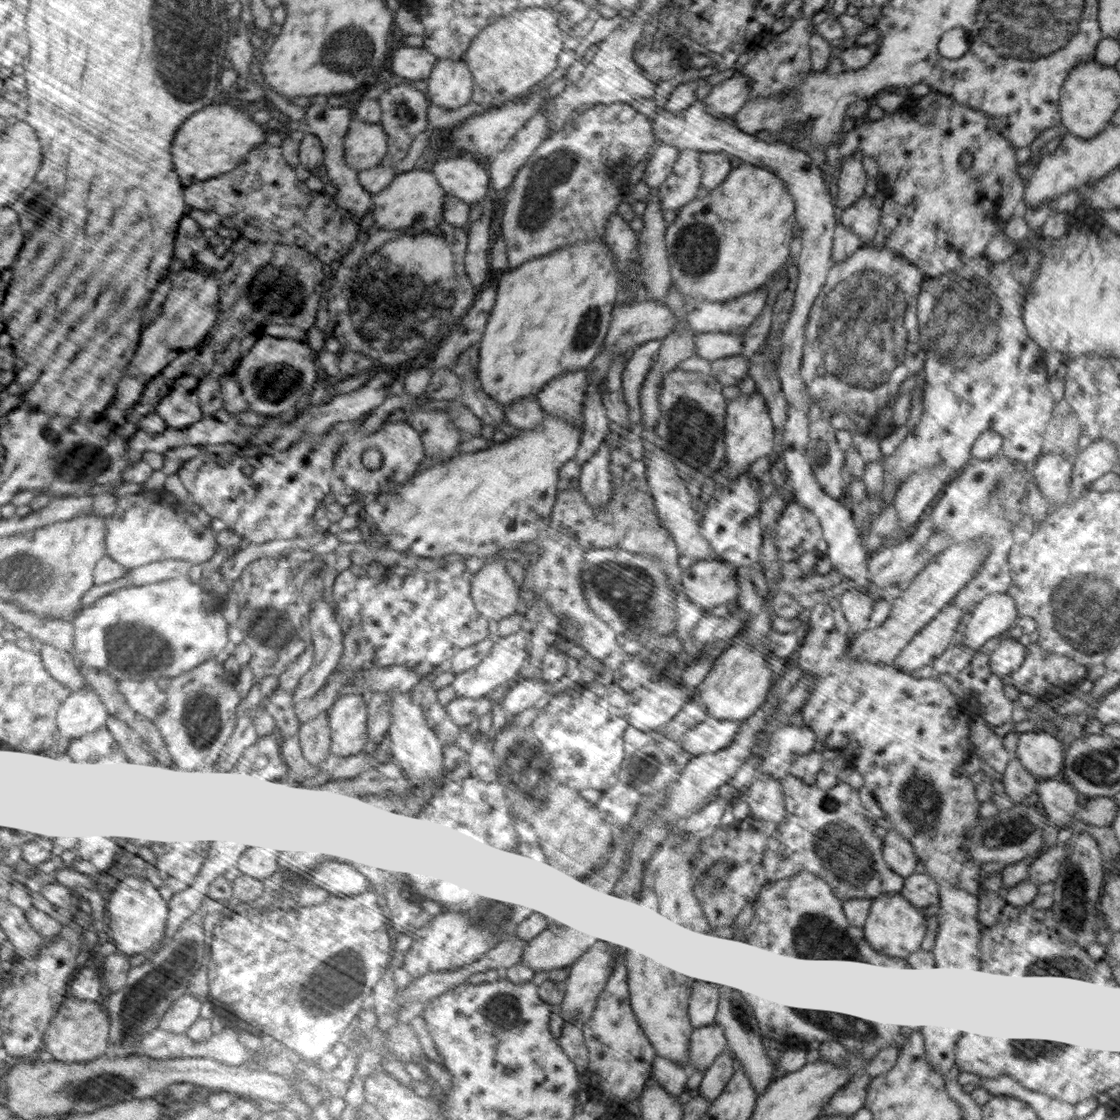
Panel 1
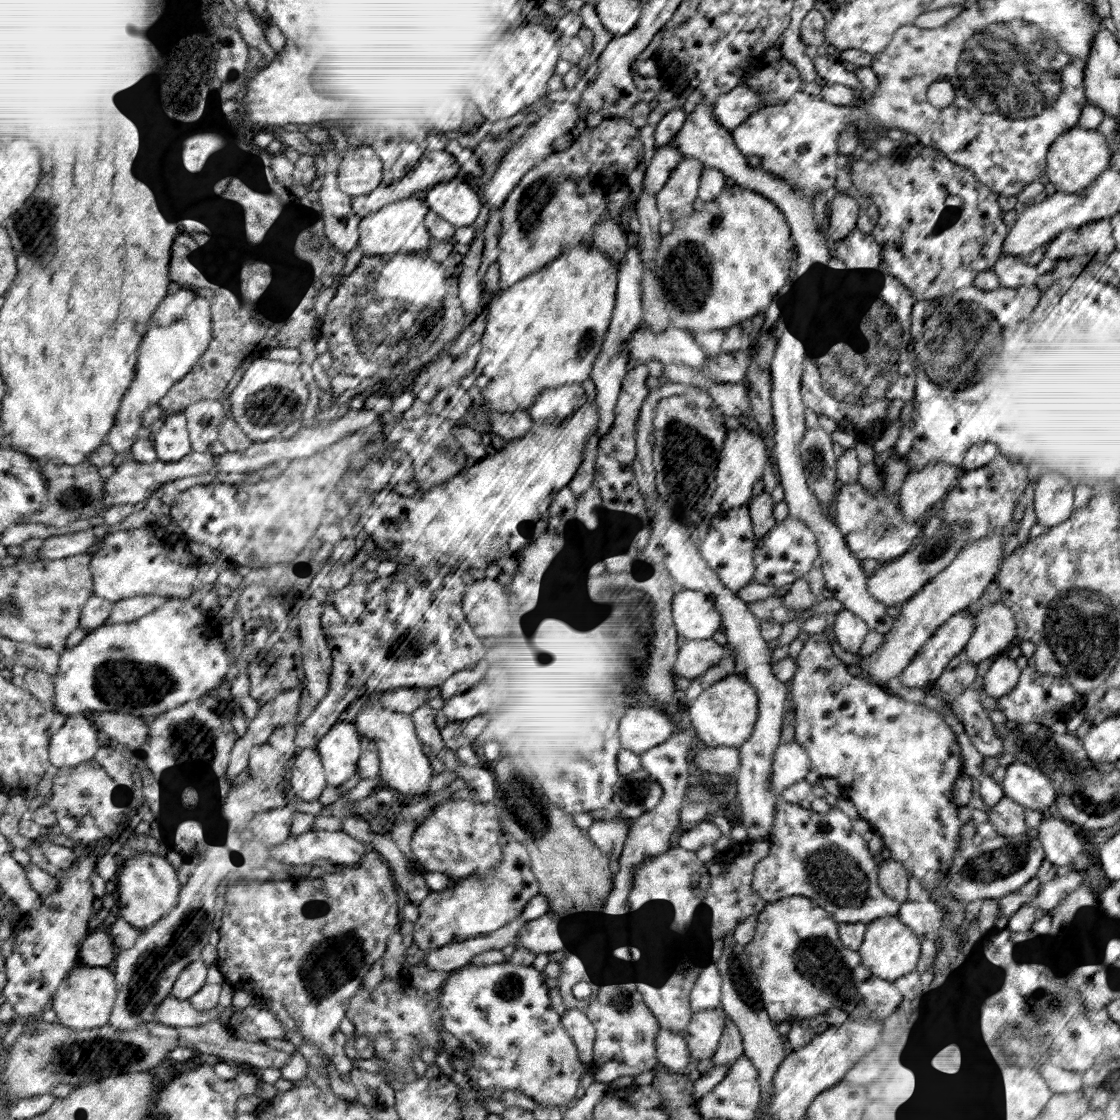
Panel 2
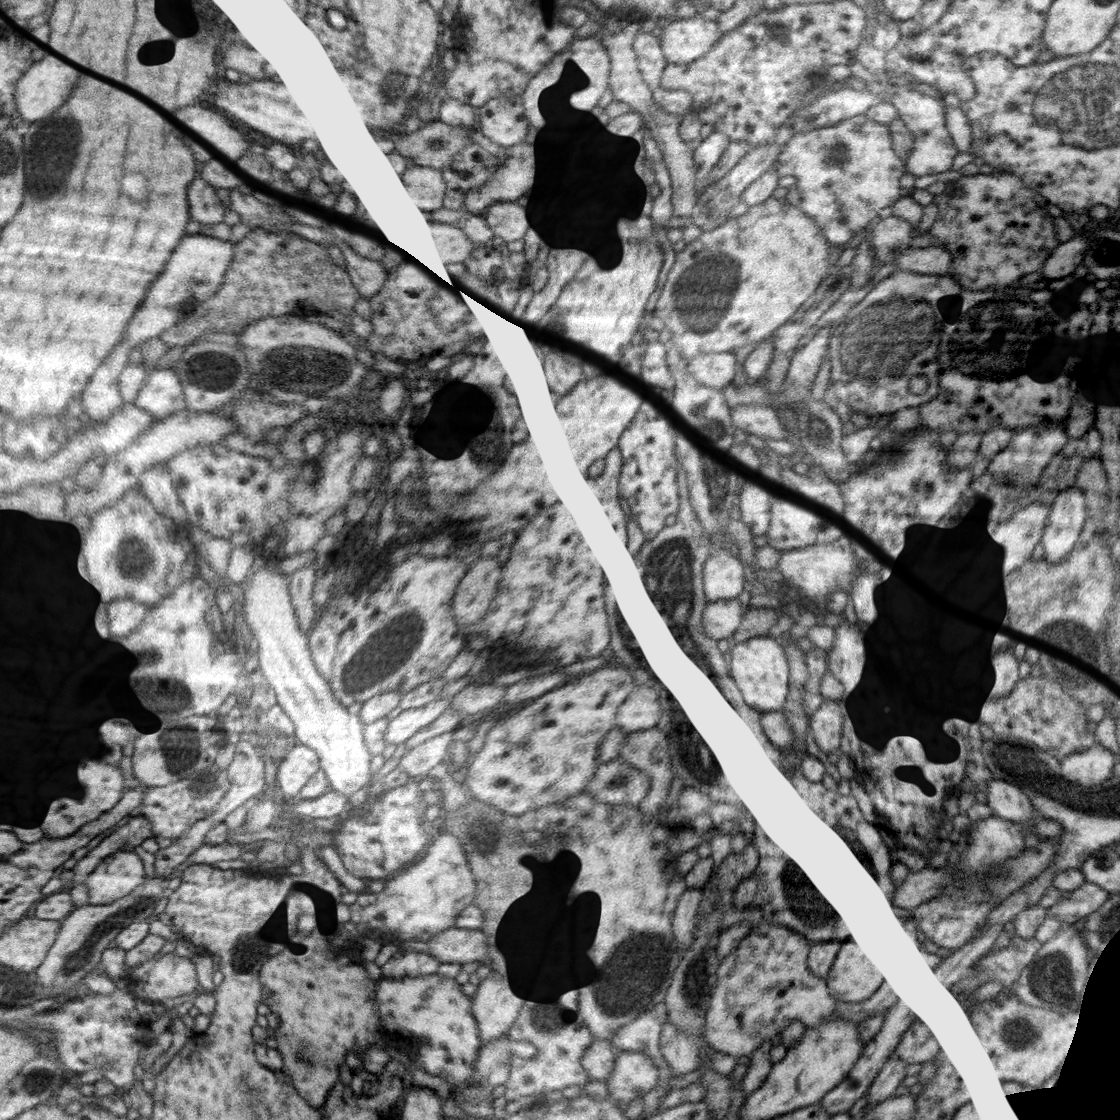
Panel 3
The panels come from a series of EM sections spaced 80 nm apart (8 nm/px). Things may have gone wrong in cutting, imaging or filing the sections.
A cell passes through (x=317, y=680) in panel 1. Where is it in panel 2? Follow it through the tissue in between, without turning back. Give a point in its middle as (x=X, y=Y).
(x=319, y=662)

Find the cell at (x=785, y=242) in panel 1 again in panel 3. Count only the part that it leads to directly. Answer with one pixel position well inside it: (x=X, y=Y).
(x=733, y=287)

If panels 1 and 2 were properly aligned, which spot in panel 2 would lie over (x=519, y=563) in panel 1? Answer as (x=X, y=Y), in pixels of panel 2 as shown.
(x=514, y=584)

